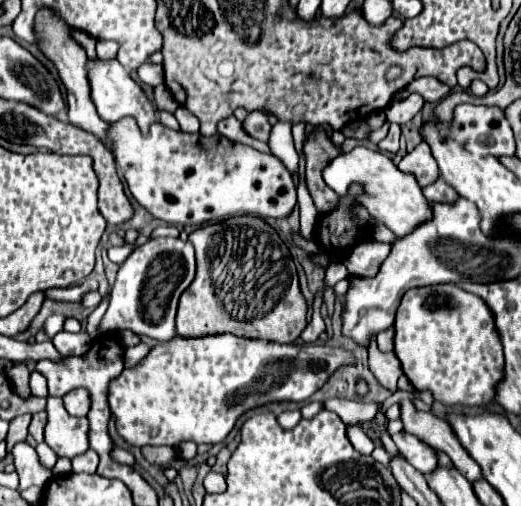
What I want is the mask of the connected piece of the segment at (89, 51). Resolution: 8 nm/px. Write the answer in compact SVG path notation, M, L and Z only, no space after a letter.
M72 30L74 40L78 40L82 44L82 48L86 48L86 56L88 58L98 58L96 56L96 38L92 38L90 34L82 32L82 30Z

